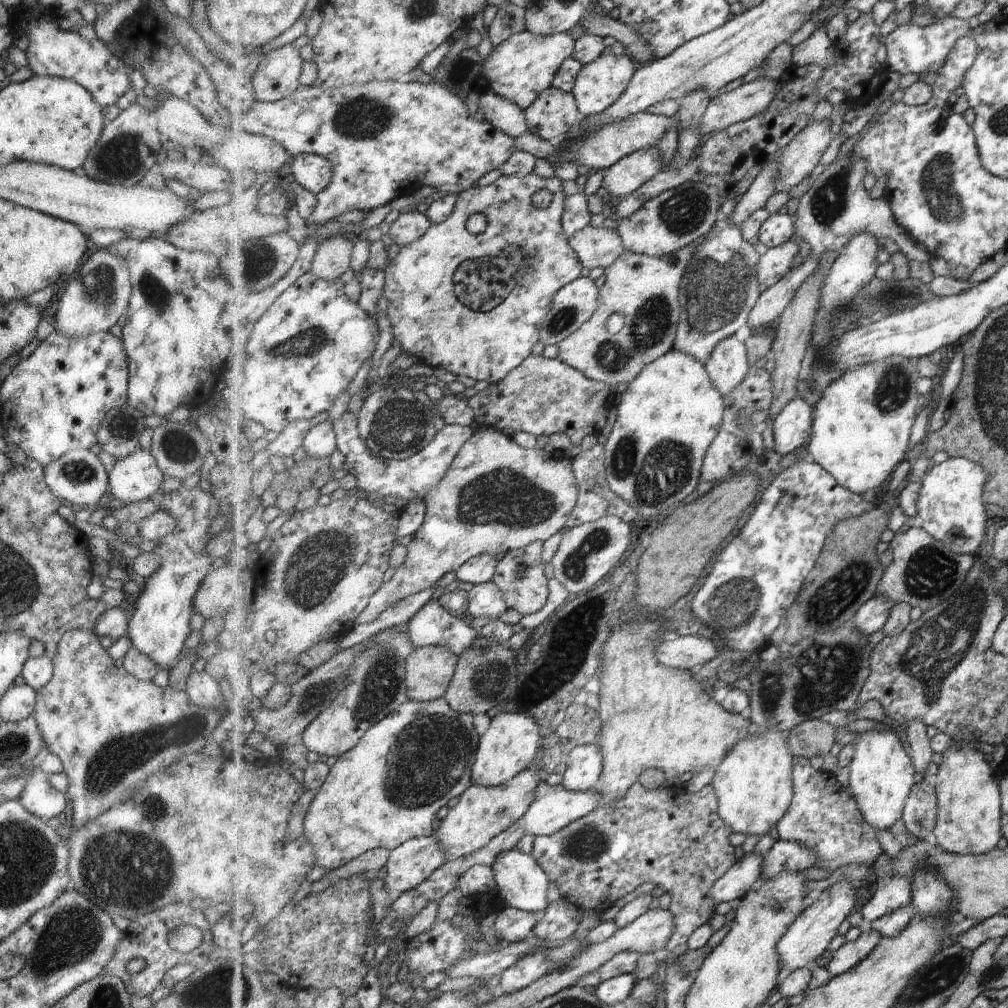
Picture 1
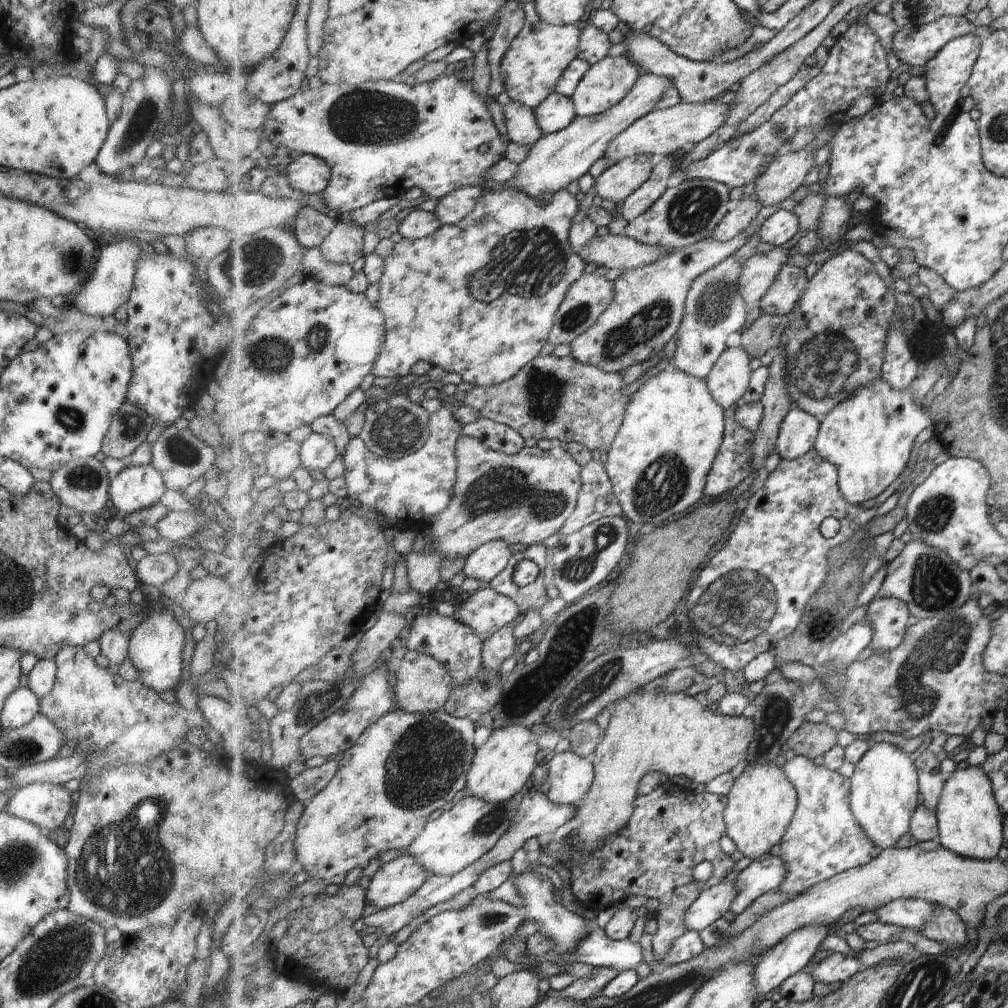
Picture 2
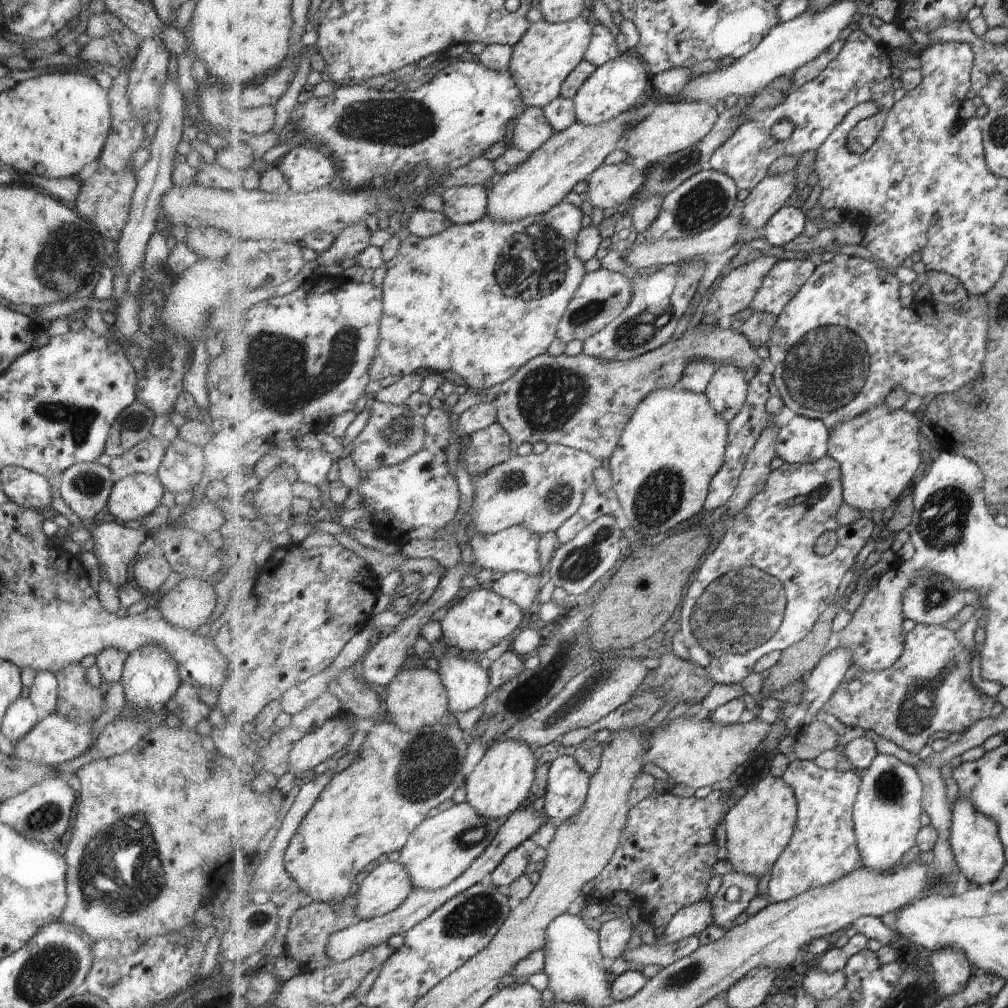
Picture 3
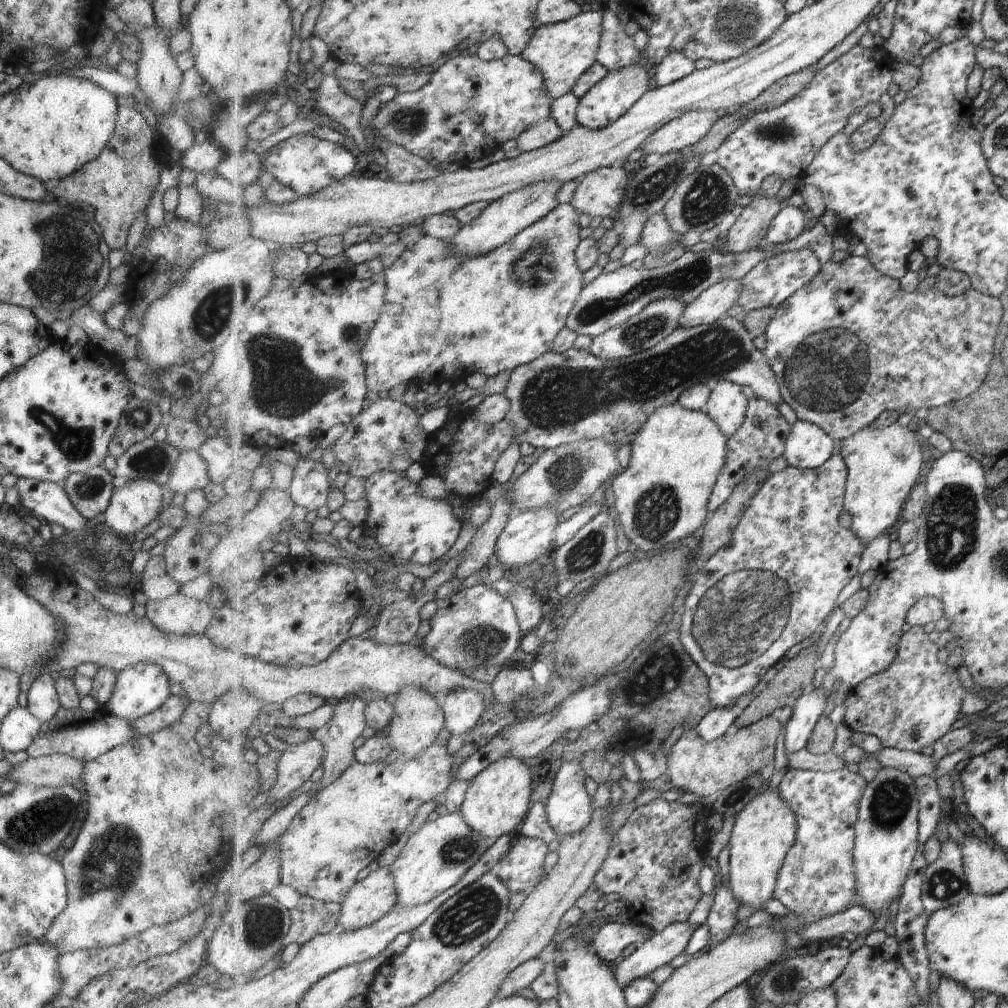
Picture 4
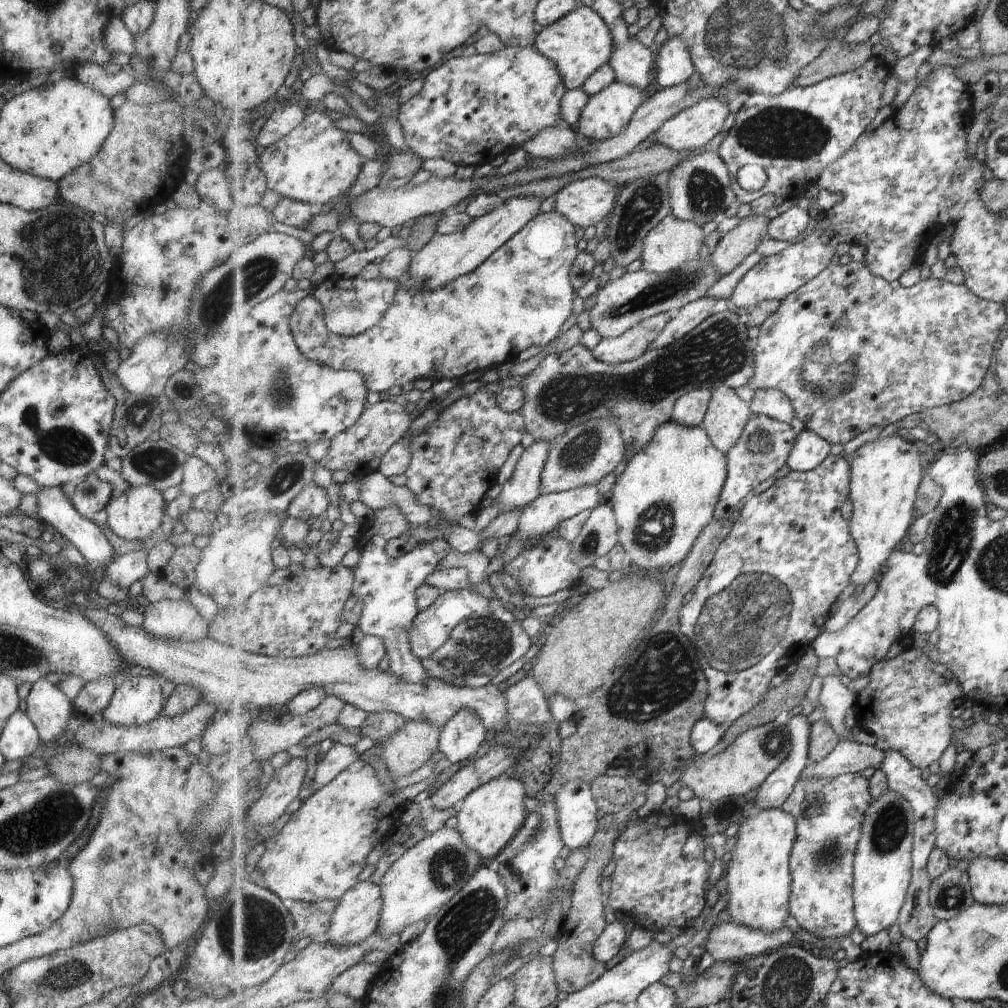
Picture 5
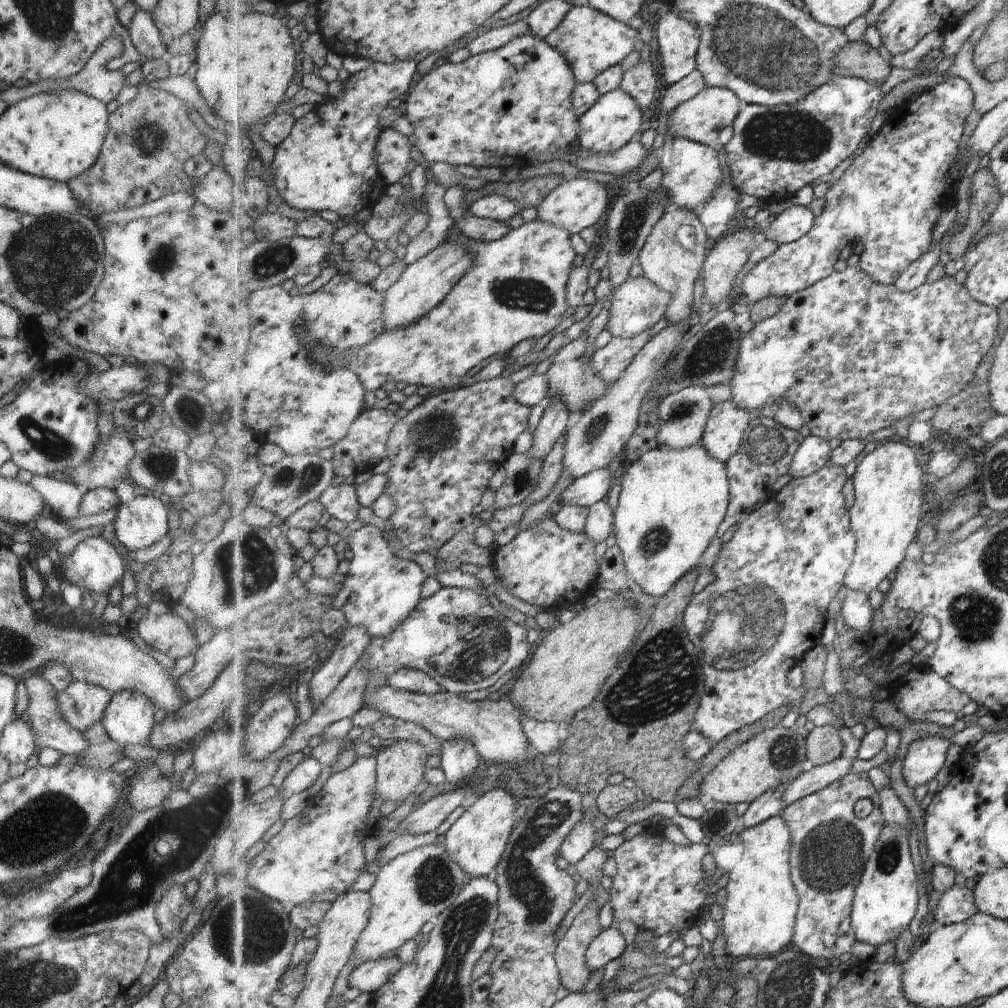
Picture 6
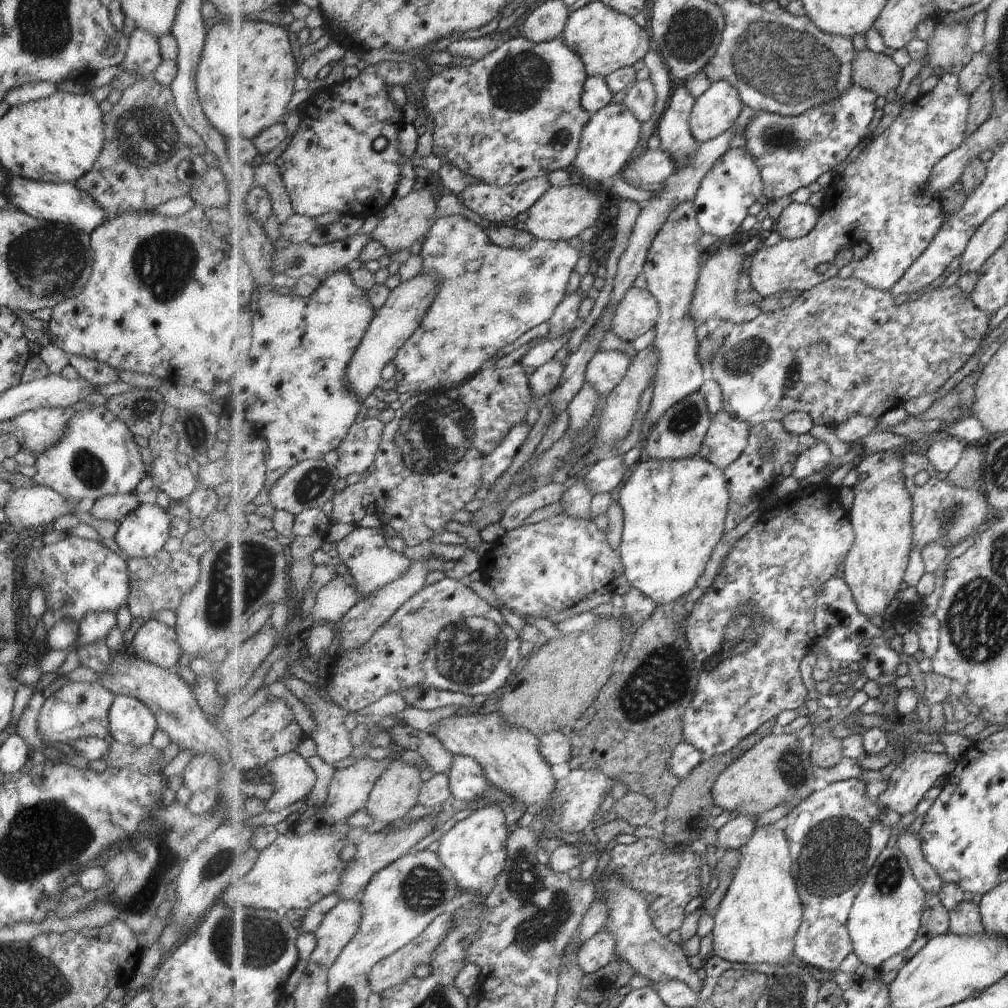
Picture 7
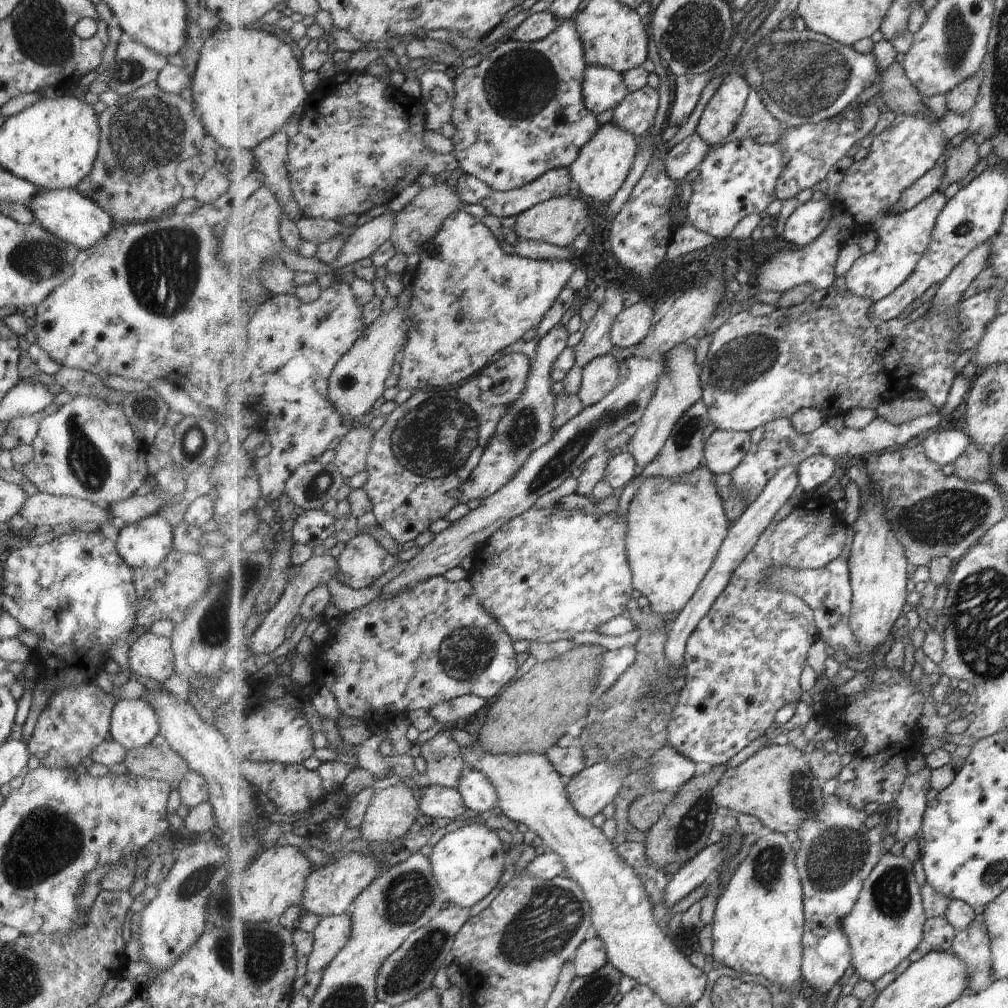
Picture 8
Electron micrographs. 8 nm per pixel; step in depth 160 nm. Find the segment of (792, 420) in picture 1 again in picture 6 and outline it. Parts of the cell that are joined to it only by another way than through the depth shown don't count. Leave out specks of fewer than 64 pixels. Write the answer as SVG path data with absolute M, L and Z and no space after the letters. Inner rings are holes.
M809 435L797 450L791 464L791 477L809 477L822 470L831 459L831 446L821 437Z

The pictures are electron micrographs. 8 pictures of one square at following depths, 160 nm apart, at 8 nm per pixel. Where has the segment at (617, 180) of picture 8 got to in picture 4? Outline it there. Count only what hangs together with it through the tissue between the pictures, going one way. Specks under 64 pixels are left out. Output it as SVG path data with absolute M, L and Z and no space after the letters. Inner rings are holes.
M634 64L619 70L610 71L598 85L580 98L578 106L578 124L593 130L599 130L618 121L627 111L651 90L651 78L647 74L648 65Z

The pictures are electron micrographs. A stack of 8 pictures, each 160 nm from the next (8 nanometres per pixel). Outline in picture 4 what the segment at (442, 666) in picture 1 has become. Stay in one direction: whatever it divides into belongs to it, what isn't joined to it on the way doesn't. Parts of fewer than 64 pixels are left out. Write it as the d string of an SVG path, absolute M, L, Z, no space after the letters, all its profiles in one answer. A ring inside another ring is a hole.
M417 685L406 686L392 700L395 714L390 722L390 731L387 736L391 746L401 751L406 757L416 757L428 746L437 740L439 732L446 728L446 715L443 707L431 691Z

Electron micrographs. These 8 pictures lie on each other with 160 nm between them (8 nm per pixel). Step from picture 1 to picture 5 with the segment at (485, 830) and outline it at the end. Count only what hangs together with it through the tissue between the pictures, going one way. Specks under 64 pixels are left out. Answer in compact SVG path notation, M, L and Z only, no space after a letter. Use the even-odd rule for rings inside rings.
M444 826L406 849L380 877L381 920L377 931L384 935L400 933L443 908L484 866L482 856L467 846L456 828ZM428 916L428 917L427 917Z

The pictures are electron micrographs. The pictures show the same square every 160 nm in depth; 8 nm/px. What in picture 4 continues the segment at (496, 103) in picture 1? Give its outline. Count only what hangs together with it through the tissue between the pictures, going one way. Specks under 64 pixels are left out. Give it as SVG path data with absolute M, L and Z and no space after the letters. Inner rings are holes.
M552 116L548 119L541 119L515 139L517 142L517 152L524 153L543 148L557 141L565 133Z

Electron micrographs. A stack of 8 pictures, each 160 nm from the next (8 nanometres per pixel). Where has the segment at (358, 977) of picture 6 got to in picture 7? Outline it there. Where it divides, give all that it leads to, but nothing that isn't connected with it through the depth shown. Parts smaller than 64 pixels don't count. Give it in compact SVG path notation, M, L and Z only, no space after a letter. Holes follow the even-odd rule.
M451 913L438 916L420 937L384 958L370 970L370 987L373 993L406 983L415 974L419 964L430 964L434 950L452 929L454 919Z

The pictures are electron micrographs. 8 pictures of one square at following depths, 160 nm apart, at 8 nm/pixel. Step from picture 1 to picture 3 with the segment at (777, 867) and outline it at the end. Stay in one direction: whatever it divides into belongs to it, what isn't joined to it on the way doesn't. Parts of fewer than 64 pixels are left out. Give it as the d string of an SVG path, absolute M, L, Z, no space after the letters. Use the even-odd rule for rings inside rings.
M734 872L721 876L720 886L711 902L713 925L728 931L736 927L737 916L746 912L759 894L759 879Z

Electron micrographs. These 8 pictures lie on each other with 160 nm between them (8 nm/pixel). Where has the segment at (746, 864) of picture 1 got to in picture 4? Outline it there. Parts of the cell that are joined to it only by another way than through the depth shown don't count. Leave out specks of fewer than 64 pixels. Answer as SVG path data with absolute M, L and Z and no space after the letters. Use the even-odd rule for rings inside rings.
M688 921L676 922L670 924L665 930L656 932L650 939L647 939L641 948L637 949L629 958L623 959L616 968L615 976L619 984L624 989L630 982L636 981L638 978L647 977L653 970L669 964L675 956L679 956L685 951L691 937L694 936L695 930Z

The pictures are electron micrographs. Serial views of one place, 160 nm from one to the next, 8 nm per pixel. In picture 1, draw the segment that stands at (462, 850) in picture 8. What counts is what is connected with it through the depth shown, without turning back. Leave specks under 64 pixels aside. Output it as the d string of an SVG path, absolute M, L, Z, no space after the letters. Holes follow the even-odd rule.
M502 712L491 719L489 728L480 737L480 745L472 766L475 785L498 787L510 781L529 765L537 763L541 752L543 730L531 715Z

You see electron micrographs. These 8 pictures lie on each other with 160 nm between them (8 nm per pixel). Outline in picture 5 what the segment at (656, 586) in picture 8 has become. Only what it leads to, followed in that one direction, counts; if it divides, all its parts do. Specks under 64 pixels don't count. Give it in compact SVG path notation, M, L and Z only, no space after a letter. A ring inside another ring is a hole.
M671 419L659 425L653 440L617 473L608 496L616 514L620 543L630 554L633 566L655 575L682 564L698 536L716 518L716 504L727 477L727 455L714 445L703 425L688 427Z

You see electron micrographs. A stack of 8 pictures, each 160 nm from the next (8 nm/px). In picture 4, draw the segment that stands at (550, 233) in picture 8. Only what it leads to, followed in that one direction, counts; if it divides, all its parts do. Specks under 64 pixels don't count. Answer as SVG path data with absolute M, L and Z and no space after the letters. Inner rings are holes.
M603 167L579 180L571 204L589 216L615 216L626 197L627 172L623 167Z

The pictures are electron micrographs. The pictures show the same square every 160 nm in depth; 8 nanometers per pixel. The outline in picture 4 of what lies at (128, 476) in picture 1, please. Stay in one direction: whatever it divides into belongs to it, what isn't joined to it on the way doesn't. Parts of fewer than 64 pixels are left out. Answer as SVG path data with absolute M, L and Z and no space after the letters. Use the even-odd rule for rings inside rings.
M149 479L123 481L119 488L113 489L107 508L102 512L105 517L103 522L121 538L131 538L134 532L141 530L143 526L151 522L161 512L161 509L164 507L164 503L161 501L163 489L163 487Z

